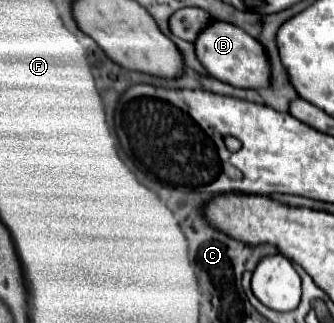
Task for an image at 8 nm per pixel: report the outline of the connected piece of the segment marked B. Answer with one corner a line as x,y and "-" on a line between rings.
213,18
199,32
195,40
195,54
199,62
205,66
205,70
213,78
219,78
221,82
227,82
239,88
255,88
255,90
269,84
269,60
265,56
263,46
235,24

